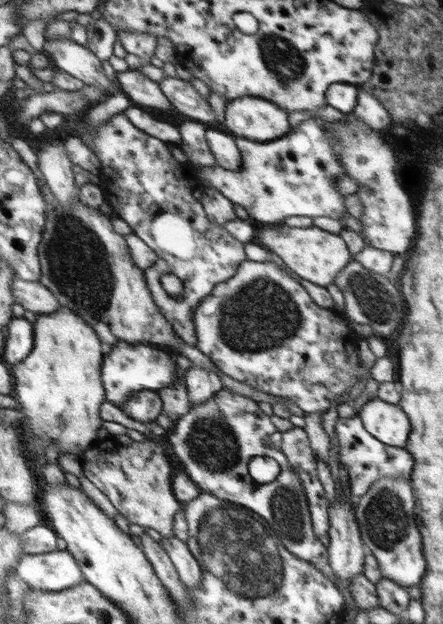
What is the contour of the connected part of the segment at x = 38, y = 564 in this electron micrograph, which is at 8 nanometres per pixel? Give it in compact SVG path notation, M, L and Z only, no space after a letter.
M69 549L38 555L24 554L16 575L26 588L44 592L69 590L86 580L77 556Z

